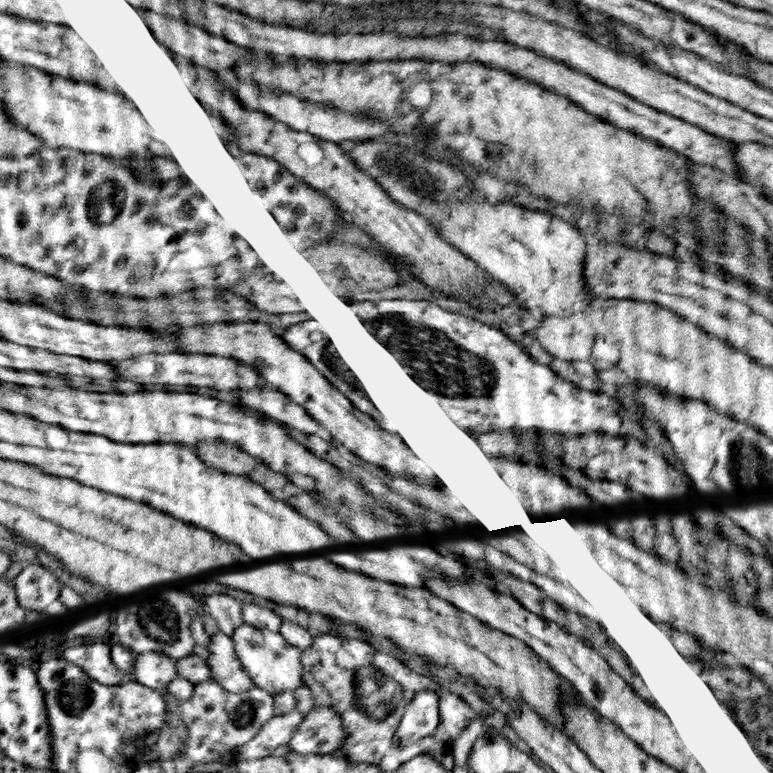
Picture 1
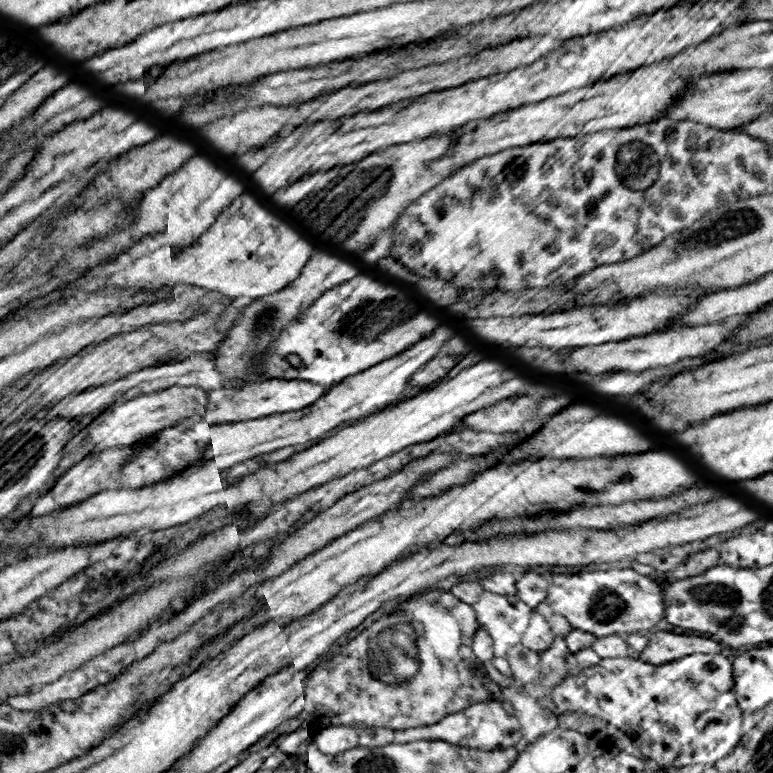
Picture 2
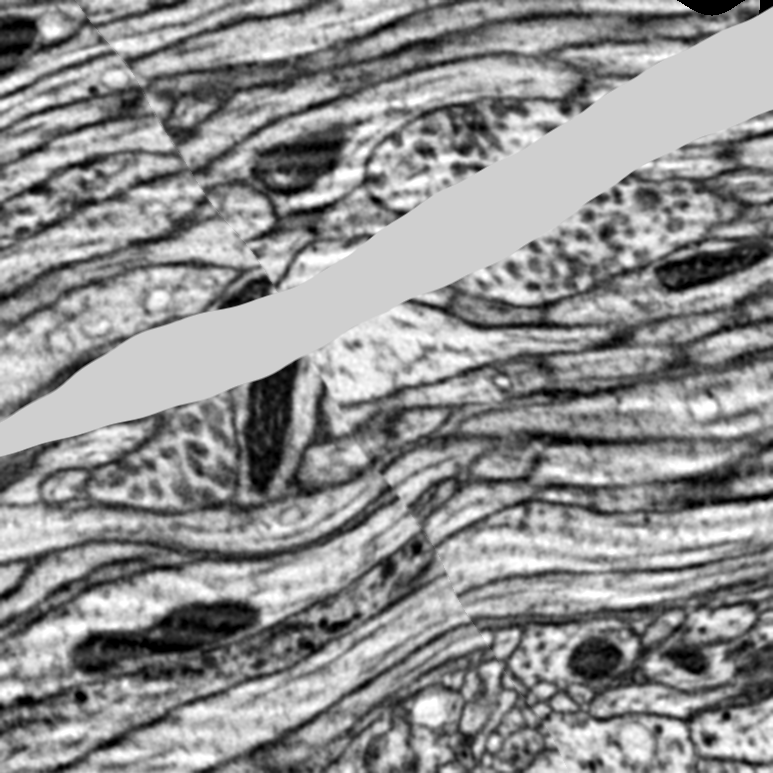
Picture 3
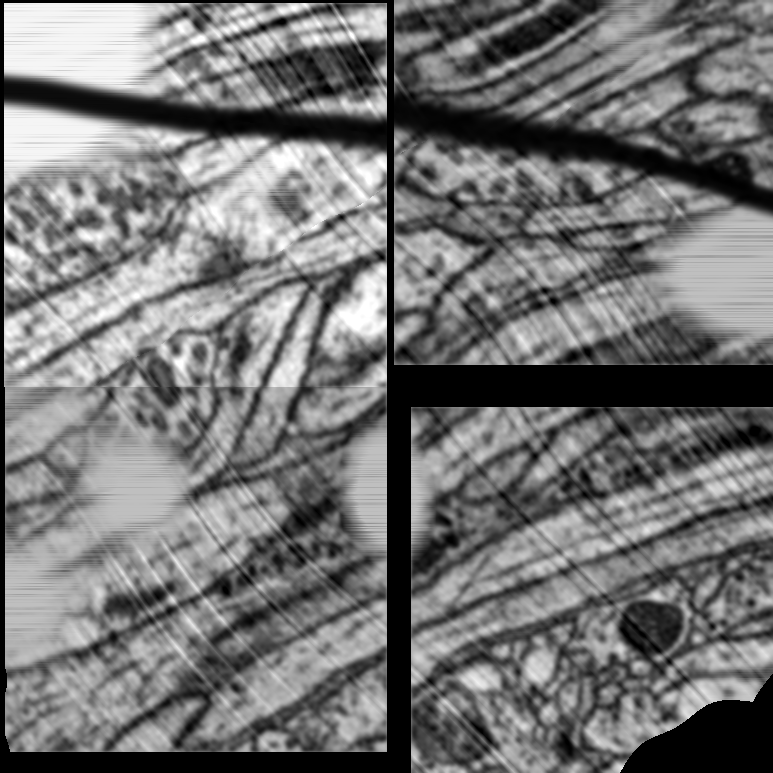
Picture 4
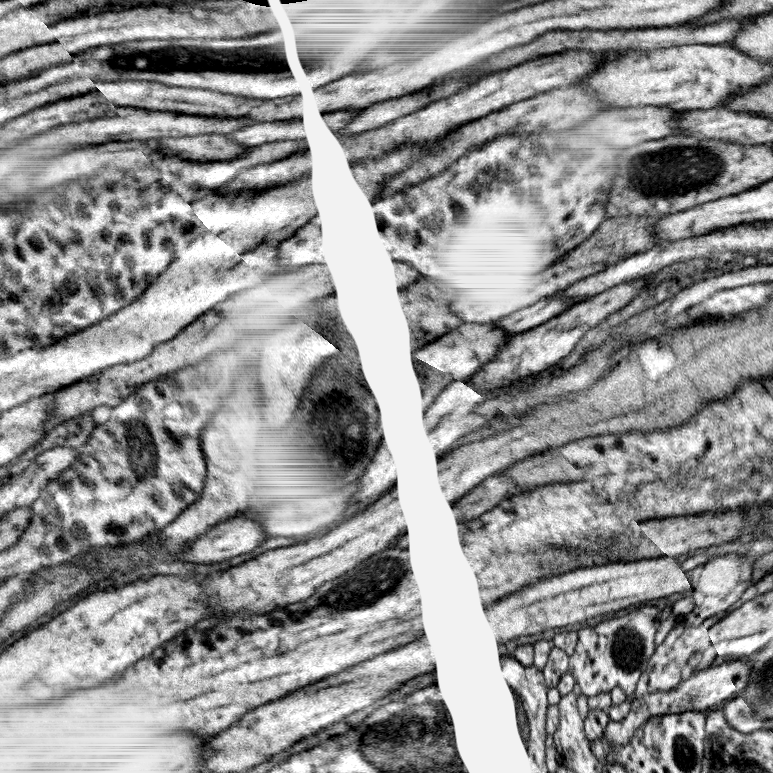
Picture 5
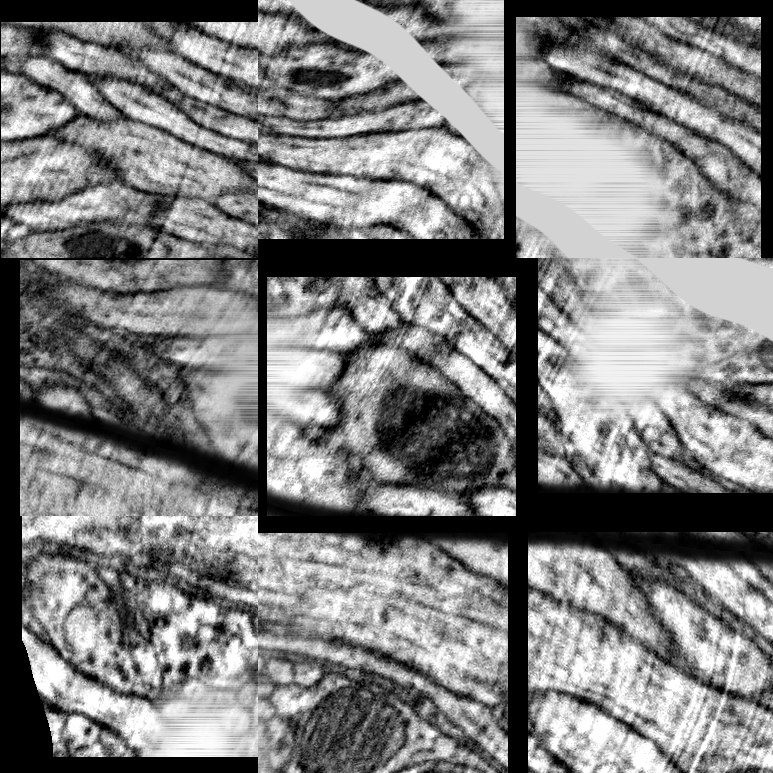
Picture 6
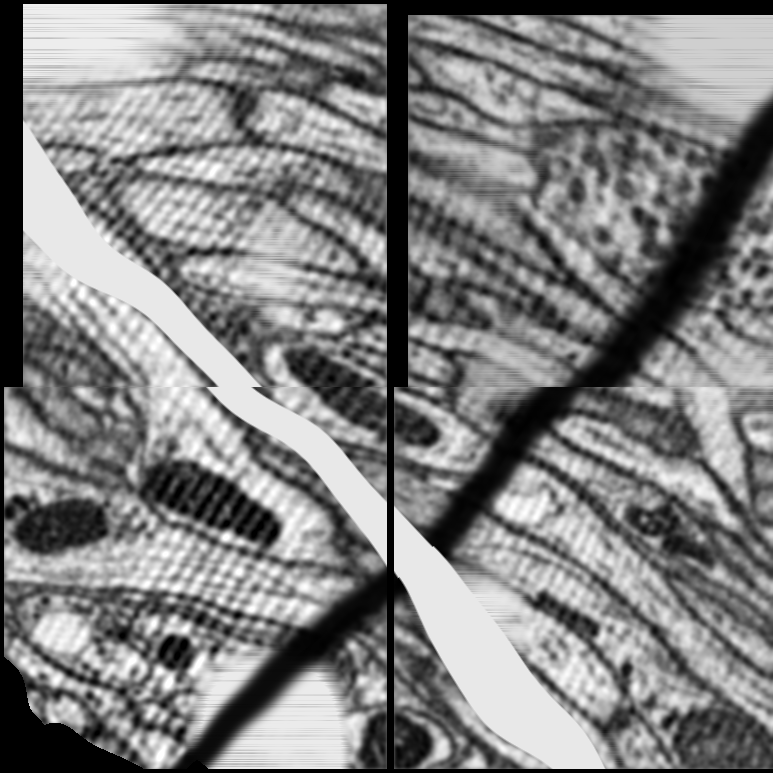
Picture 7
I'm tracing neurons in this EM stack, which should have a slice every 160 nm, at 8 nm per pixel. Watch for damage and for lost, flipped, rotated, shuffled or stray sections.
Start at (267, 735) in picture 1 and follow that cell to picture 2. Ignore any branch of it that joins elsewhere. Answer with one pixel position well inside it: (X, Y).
(534, 721)

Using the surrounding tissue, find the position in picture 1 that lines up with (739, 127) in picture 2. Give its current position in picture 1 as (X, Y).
(7, 162)

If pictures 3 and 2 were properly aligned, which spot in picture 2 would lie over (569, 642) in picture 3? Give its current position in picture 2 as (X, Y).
(599, 591)

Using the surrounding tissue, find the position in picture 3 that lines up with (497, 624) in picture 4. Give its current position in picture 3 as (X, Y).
(453, 653)

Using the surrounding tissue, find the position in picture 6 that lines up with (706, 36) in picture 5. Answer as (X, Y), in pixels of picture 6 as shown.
(64, 102)

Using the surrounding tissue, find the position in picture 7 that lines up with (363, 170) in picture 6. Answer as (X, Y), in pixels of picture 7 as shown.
(431, 185)

